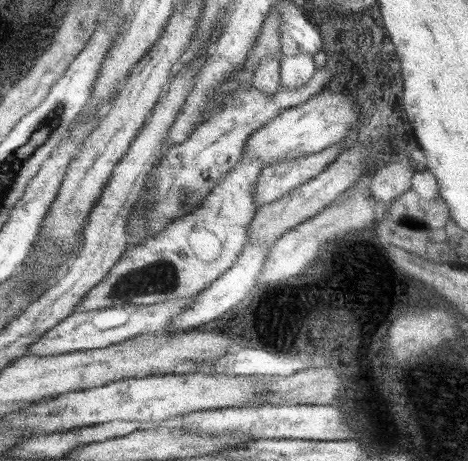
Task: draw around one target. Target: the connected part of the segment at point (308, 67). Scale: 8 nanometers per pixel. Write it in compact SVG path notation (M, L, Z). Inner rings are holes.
M296 54L280 58L280 86L282 88L301 88L316 73L313 54Z

